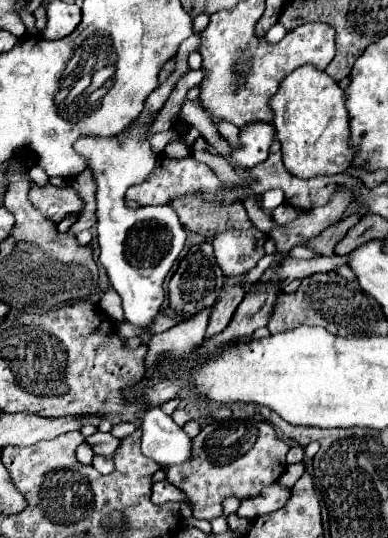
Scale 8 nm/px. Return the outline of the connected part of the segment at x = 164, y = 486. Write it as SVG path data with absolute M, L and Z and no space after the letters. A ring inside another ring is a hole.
M167 479L159 481L153 485L153 495L151 495L153 503L167 503L167 501L179 501L179 503L187 503L191 505L191 501L187 499L187 495L183 495L183 491L179 491L179 487L171 485Z

